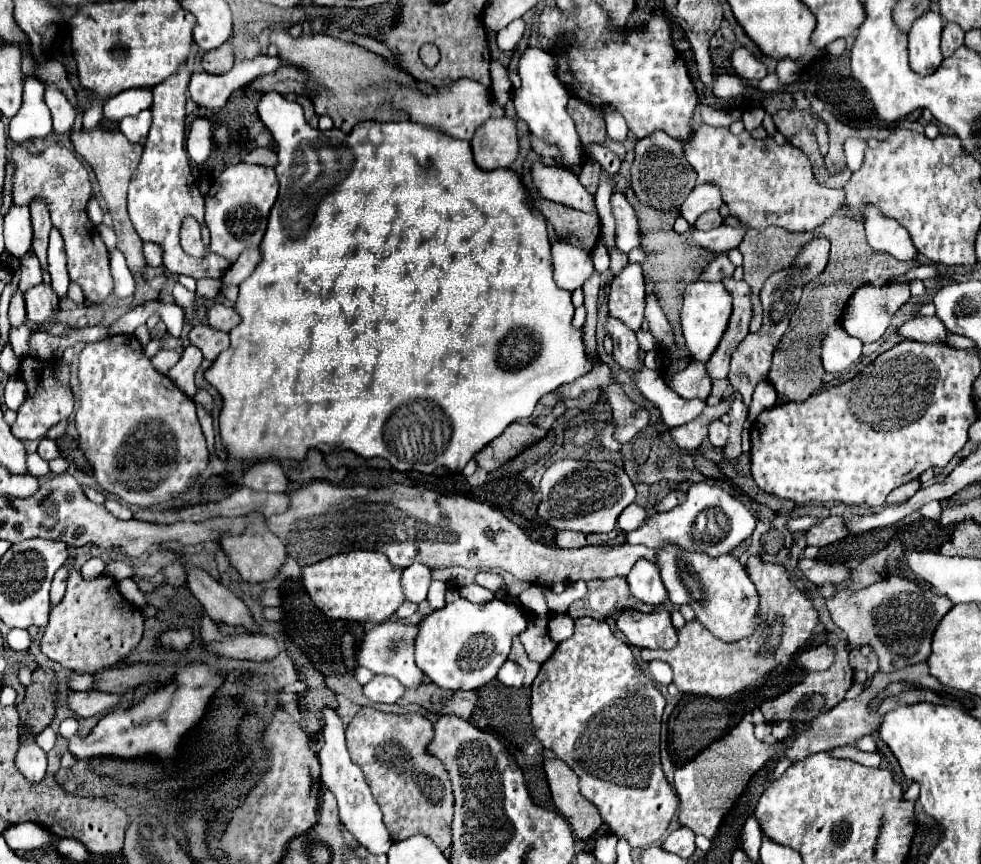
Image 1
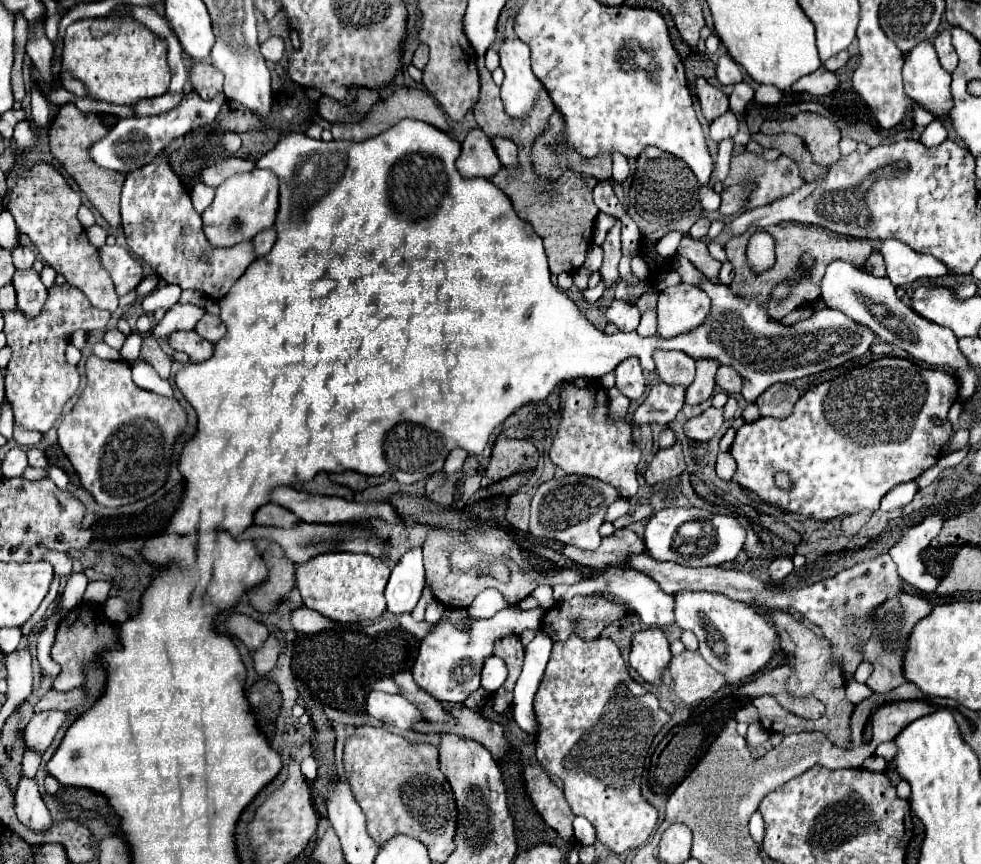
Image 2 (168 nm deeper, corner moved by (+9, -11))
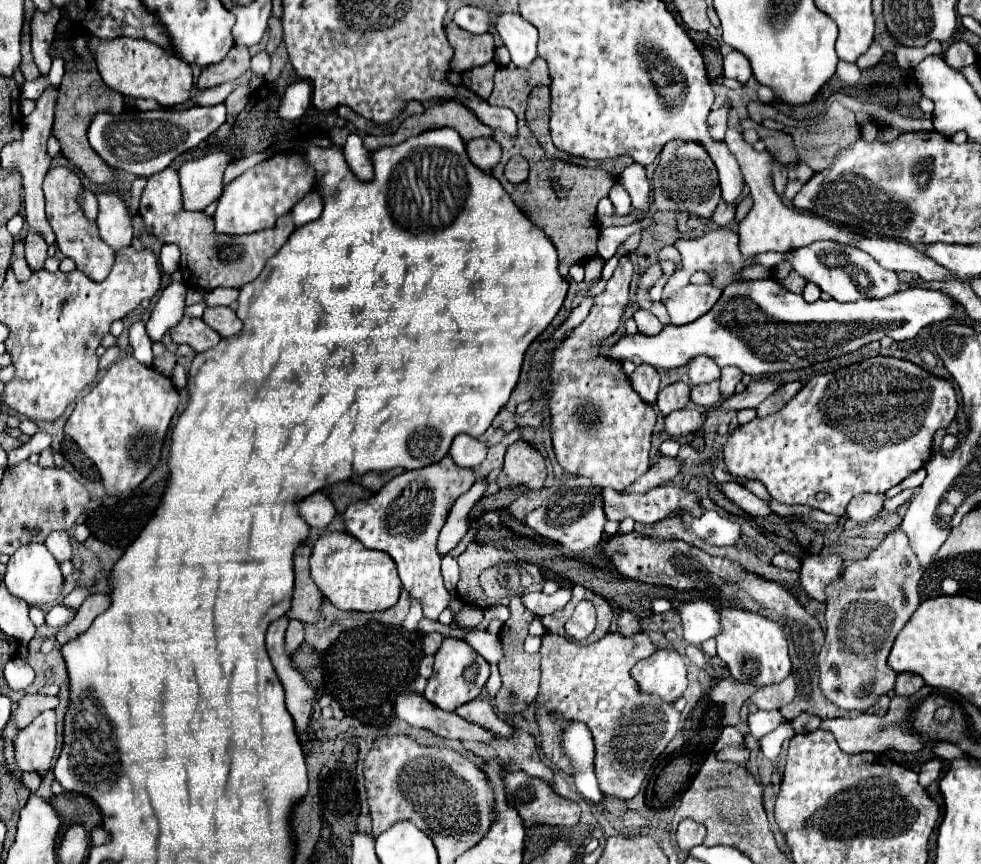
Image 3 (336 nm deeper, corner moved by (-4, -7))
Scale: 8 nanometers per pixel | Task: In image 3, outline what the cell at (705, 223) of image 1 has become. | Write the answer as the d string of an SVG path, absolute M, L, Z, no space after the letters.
M720 200L716 206L716 212L712 216L712 222L718 226L726 226L734 220L734 214L736 214L736 204L728 204L726 200Z

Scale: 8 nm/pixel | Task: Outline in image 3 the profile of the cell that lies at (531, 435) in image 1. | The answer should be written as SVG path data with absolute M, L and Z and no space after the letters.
M518 440L506 450L504 468L498 476L498 486L528 486L530 490L542 490L546 480L546 464L538 450Z

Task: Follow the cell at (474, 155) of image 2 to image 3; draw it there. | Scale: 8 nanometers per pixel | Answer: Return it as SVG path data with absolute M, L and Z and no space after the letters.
M474 138L474 140L466 142L466 152L468 152L472 164L486 172L490 172L494 168L494 164L500 162L500 156L502 156L500 146L496 144L494 138Z

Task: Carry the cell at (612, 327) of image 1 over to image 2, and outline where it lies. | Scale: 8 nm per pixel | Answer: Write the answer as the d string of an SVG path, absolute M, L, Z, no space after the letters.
M635 356L629 360L623 360L615 368L615 386L629 400L641 398L641 394L645 392L645 378L643 378L641 364L635 360Z

